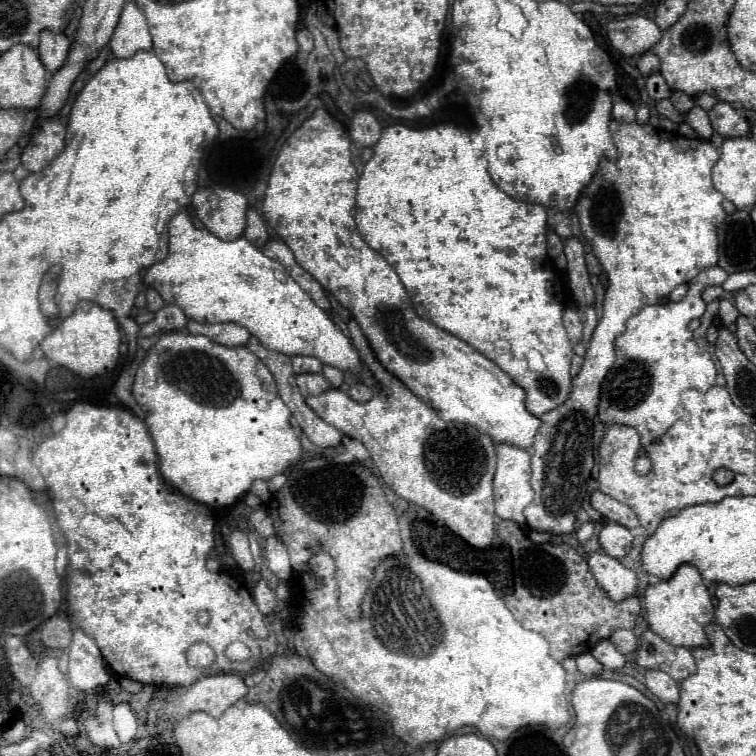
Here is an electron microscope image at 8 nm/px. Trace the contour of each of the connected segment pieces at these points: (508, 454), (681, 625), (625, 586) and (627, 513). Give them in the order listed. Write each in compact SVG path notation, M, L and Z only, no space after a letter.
M496 444L498 468L494 474L496 514L502 520L526 524L524 508L532 502L530 488L530 454L512 444Z
M680 564L670 578L660 580L658 584L650 584L646 588L644 602L646 602L650 630L660 634L672 646L696 648L708 644L704 626L714 622L714 606L710 592L702 582L700 572L692 564Z
M602 550L588 554L588 566L598 580L598 584L608 592L612 600L624 600L636 594L638 578L634 570L626 568L620 560L610 558Z
M594 490L594 492L592 492L590 504L592 504L594 510L598 510L598 512L600 512L606 520L610 520L610 522L618 522L618 524L628 526L628 528L640 526L636 514L634 514L628 506L624 506L624 504L620 504L618 500L614 500L614 498L602 494L600 490Z

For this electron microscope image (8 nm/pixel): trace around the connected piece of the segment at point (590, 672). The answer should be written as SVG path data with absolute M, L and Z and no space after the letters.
M590 652L578 654L578 656L576 656L576 664L578 664L578 670L580 670L582 674L586 674L586 676L598 676L598 674L604 670L604 666L602 666Z

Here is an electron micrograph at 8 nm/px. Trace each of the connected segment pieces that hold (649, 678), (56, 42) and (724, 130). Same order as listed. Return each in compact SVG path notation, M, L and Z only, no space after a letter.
M648 670L646 674L646 688L664 704L668 702L678 702L678 690L680 690L680 684L674 682L666 672L662 670Z
M52 30L40 32L38 54L48 72L56 72L64 64L68 50L70 50L70 38L64 32L58 32L58 34Z
M716 102L714 108L708 112L712 128L730 138L730 136L748 136L750 126L746 122L746 118L742 118L728 102Z

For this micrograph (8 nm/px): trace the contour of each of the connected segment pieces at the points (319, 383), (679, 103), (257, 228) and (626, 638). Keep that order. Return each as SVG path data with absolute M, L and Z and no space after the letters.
M298 374L296 384L298 384L302 396L322 394L322 392L326 392L330 388L328 380L322 374Z
M672 92L670 100L672 100L672 104L674 104L680 112L688 112L688 110L694 106L692 96L688 96L688 94L684 94L684 92Z
M250 208L248 214L246 214L246 230L244 230L242 236L248 238L256 248L262 248L266 244L266 240L268 240L264 220L258 216L258 212L254 208Z
M616 630L610 638L608 638L622 654L630 654L636 648L636 636L632 630Z

